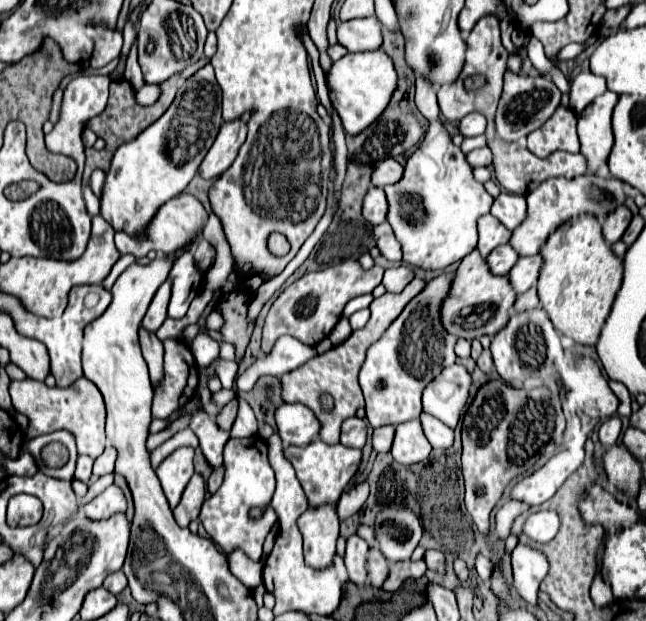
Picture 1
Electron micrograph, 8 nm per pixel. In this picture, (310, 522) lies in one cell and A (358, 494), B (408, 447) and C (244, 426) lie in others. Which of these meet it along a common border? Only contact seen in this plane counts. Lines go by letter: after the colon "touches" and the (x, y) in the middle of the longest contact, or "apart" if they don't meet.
A: touches (336, 512)
B: apart
C: apart

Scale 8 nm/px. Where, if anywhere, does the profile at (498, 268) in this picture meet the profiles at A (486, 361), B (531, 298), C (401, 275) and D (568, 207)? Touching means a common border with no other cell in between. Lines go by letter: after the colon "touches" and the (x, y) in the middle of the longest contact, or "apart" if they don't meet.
A: apart
B: apart
C: apart
D: touches (514, 249)

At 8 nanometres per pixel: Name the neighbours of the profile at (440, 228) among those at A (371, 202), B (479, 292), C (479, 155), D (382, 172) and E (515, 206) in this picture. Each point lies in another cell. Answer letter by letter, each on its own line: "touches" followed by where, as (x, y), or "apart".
A: touches (387, 203)
B: touches (468, 253)
C: touches (467, 162)
D: touches (396, 181)
E: touches (491, 205)

